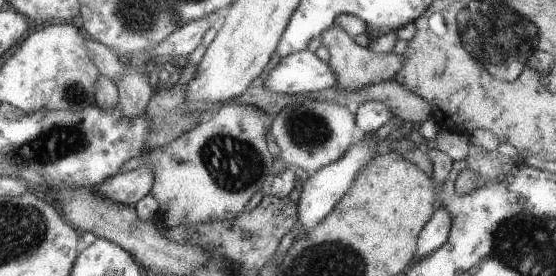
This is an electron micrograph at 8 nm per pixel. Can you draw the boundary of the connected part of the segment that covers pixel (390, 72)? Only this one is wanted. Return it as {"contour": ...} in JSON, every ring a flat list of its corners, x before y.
{"contour":[[334,25,321,34,321,42,331,54,328,66,332,66,332,70,338,76,338,86,334,86,336,90,360,90,360,88,366,88,366,86,372,86,379,82,394,81,406,64,403,54,378,53,368,50,367,47,364,48,356,44,353,36,350,36,346,30,336,28]]}

